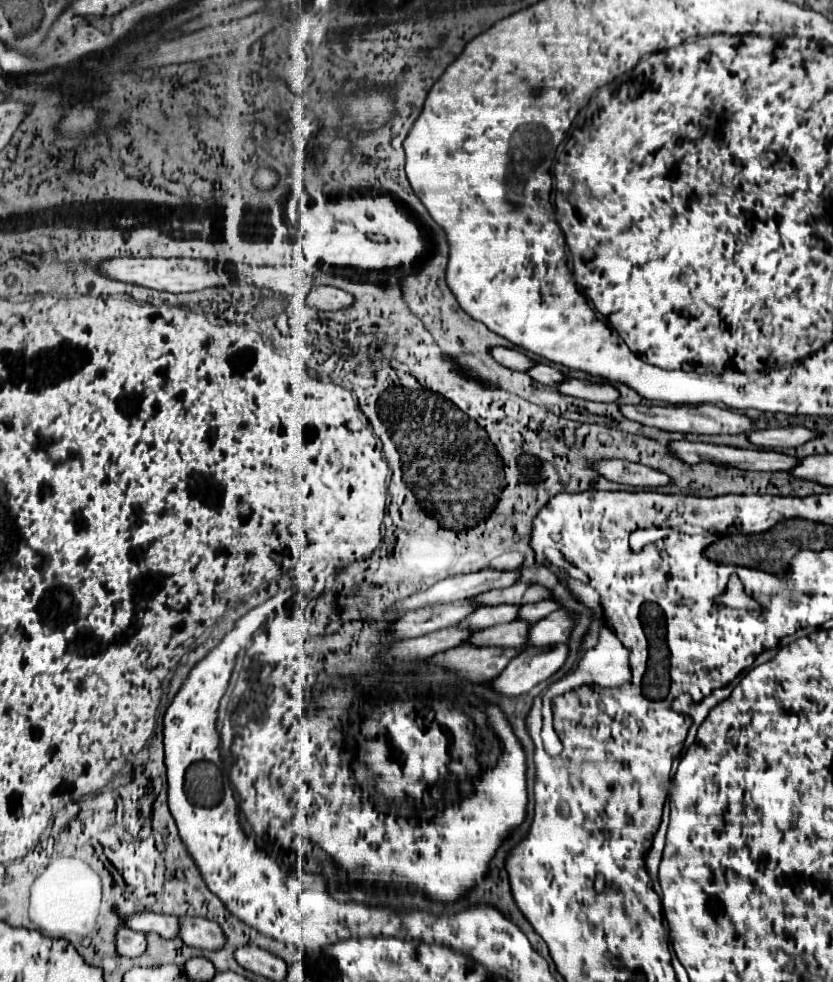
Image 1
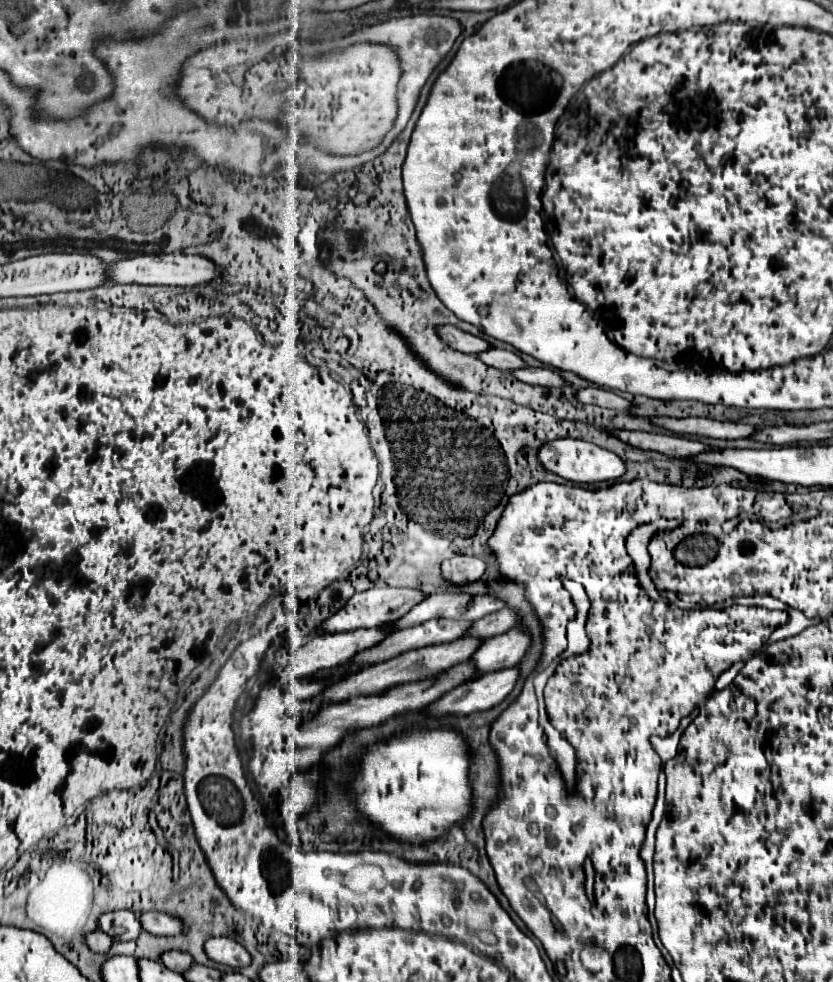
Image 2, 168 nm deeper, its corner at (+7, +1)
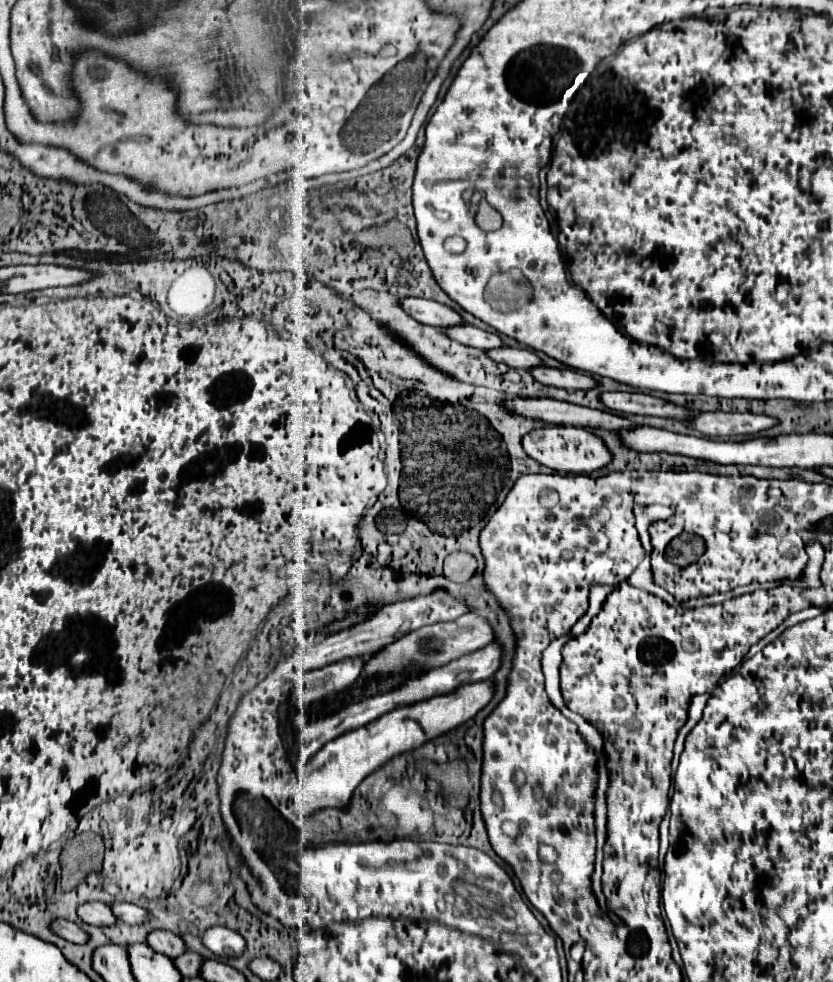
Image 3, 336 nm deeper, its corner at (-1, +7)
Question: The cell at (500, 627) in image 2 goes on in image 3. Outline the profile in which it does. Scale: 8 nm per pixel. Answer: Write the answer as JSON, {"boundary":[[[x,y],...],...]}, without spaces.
{"boundary":[[[464,614],[460,616],[458,620],[452,620],[452,622],[438,622],[434,626],[424,626],[424,628],[418,628],[410,634],[406,634],[404,638],[400,638],[398,642],[382,648],[366,666],[364,666],[364,672],[362,672],[362,678],[374,674],[374,672],[390,672],[390,674],[396,674],[400,670],[410,670],[412,666],[426,666],[428,670],[430,668],[436,668],[436,666],[444,666],[464,654],[470,654],[486,644],[490,644],[494,640],[494,630],[490,626],[490,622],[478,614]]]}

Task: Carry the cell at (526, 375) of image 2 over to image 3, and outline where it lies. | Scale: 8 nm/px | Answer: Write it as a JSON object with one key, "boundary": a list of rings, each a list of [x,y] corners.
{"boundary":[[[496,348],[496,350],[490,350],[486,352],[492,360],[496,362],[502,362],[502,364],[508,364],[508,366],[514,366],[514,368],[524,368],[524,370],[530,370],[530,368],[536,368],[536,366],[542,366],[544,362],[530,350],[516,350],[516,348]]]}

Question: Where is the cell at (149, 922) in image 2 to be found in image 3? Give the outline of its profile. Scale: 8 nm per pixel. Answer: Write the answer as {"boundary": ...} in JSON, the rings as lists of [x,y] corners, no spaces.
{"boundary":[[[116,902],[112,904],[114,914],[118,916],[118,920],[126,922],[126,924],[142,924],[148,922],[150,912],[146,908],[140,908],[136,904],[128,904],[128,902]]]}

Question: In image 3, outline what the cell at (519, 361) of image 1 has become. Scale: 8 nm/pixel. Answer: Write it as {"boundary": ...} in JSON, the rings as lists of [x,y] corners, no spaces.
{"boundary":[[[404,298],[402,308],[414,316],[418,322],[434,326],[434,328],[452,328],[452,326],[464,326],[464,320],[458,312],[452,308],[424,298]]]}

